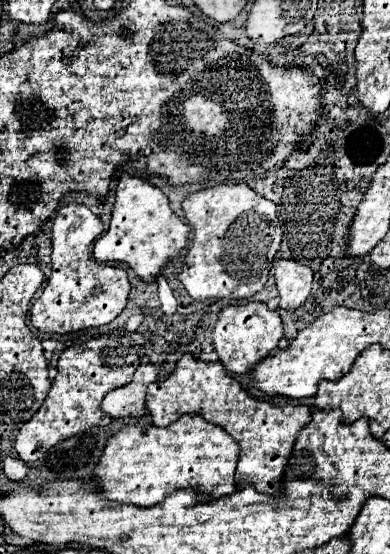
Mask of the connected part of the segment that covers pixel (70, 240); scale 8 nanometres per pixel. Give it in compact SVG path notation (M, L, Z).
M82 204L58 210L52 226L52 276L30 310L30 322L44 334L70 334L110 324L126 306L130 282L124 268L92 260L94 240L84 236L84 218L98 218Z

